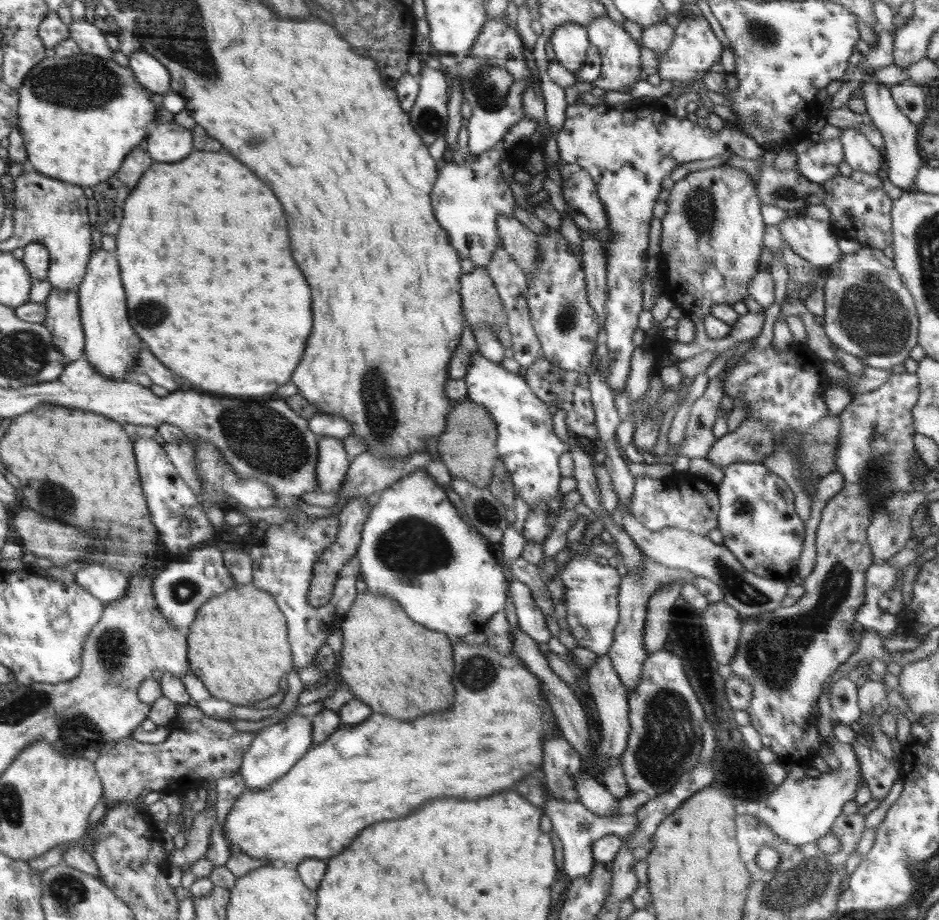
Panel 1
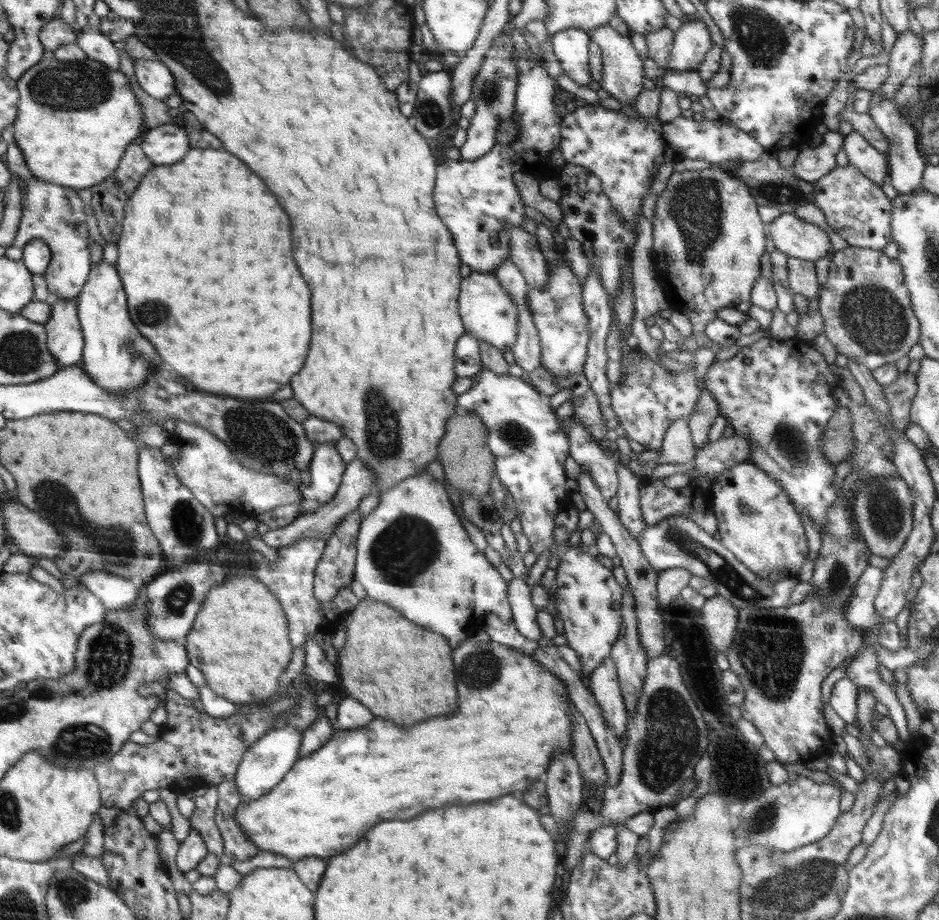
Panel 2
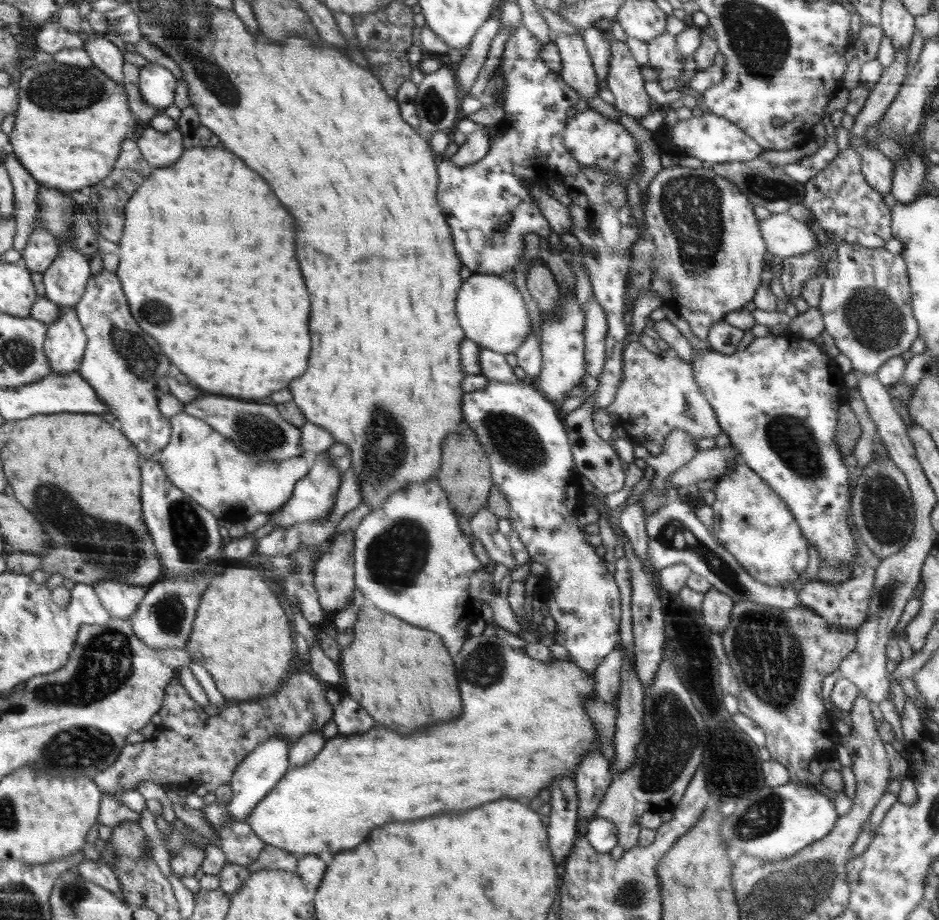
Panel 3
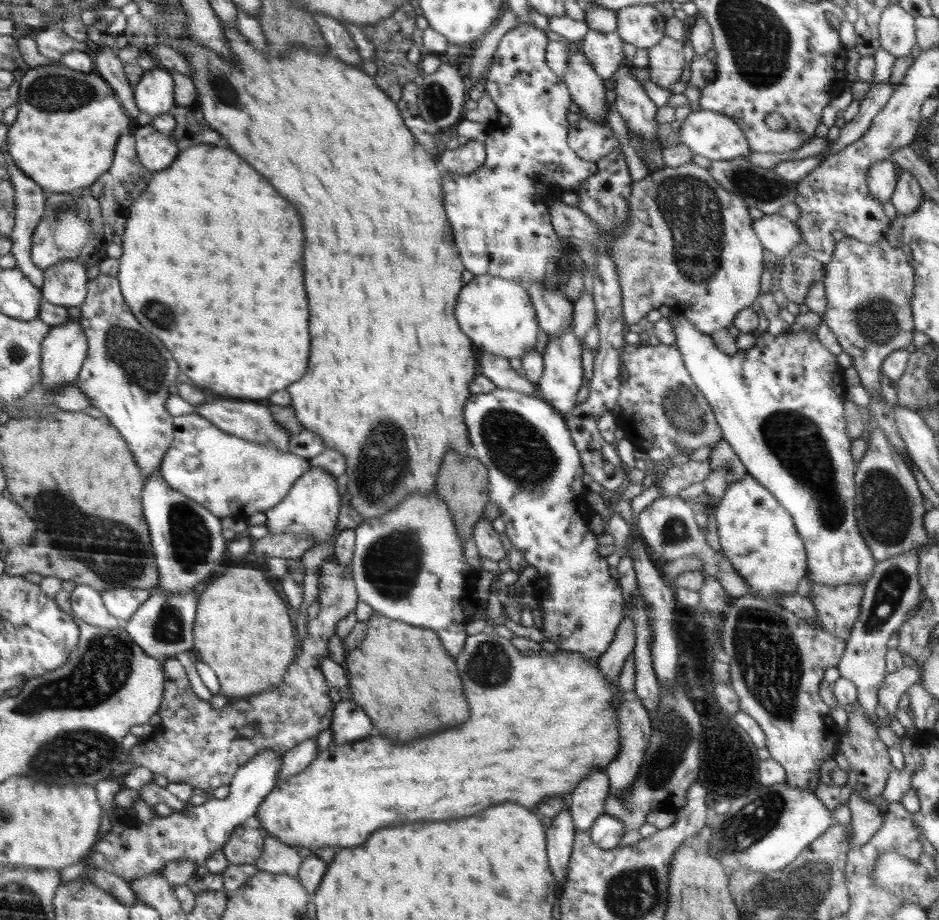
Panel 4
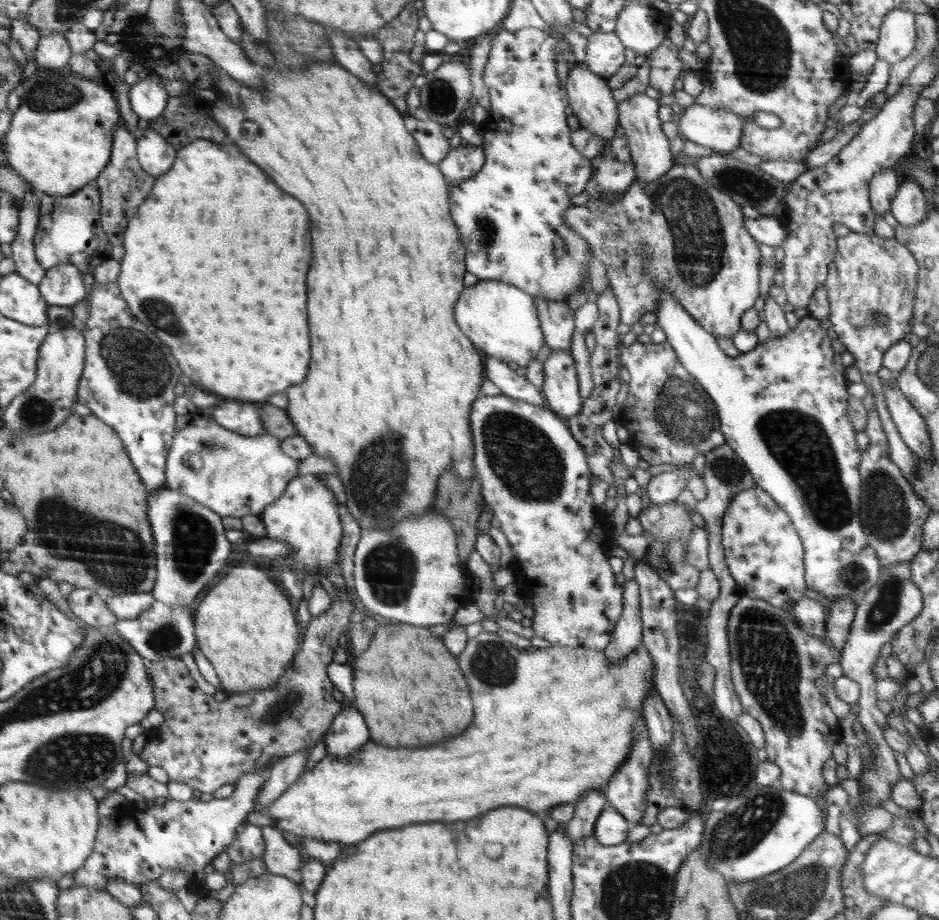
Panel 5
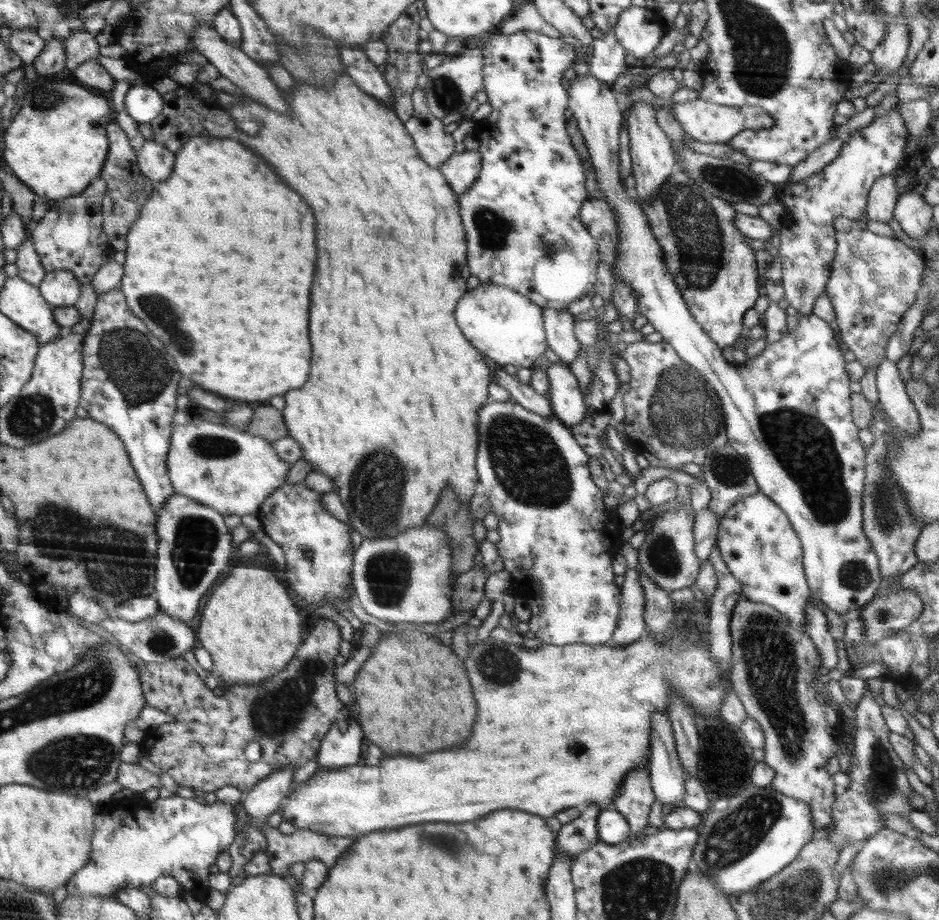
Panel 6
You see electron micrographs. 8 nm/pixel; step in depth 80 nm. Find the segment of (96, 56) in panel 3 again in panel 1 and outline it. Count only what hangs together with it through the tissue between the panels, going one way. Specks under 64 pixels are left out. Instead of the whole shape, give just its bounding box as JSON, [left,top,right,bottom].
[69,19,113,59]

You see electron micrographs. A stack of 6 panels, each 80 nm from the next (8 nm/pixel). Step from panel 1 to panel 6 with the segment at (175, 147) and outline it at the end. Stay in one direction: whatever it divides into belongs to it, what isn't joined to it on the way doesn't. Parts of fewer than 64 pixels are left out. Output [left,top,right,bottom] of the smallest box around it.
[137,139,174,183]

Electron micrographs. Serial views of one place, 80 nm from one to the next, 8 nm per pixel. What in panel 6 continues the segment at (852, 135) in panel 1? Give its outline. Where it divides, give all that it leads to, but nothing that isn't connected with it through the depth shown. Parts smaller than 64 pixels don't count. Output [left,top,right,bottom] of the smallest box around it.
[864,175,898,224]

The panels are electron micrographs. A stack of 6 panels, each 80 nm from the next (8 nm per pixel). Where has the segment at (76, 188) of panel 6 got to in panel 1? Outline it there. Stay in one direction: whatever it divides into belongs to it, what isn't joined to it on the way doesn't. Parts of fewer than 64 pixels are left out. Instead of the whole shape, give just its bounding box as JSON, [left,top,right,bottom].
[17,52,163,188]

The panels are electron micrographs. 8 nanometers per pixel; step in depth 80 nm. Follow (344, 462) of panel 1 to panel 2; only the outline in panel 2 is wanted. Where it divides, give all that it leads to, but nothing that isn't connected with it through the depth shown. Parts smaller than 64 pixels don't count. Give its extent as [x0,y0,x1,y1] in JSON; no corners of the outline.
[299,442,347,515]

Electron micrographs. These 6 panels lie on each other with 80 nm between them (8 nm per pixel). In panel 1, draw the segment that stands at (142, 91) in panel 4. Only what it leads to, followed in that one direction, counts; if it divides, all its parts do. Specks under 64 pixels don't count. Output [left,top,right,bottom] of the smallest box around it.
[129,50,171,95]

